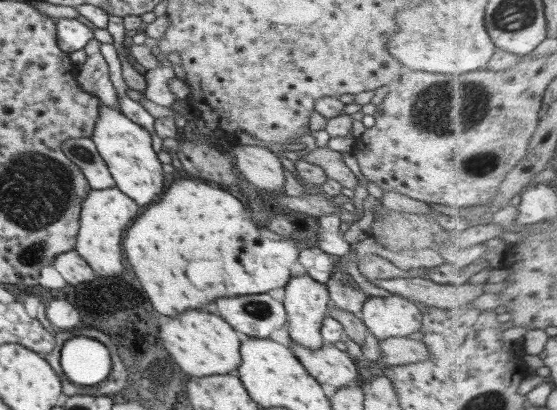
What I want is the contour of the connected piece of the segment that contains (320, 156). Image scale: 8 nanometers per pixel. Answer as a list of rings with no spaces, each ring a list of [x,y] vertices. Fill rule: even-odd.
[[[326,145],[317,146],[314,150],[303,156],[305,162],[319,166],[325,174],[325,178],[331,178],[344,188],[354,190],[357,179],[354,174],[342,162],[342,154],[330,150]]]

